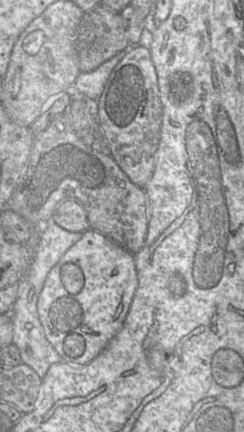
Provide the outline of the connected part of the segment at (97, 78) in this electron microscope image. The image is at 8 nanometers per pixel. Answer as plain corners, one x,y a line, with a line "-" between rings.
140,41
137,44
130,44
125,50
119,52
111,59
89,72
80,72
70,91
84,94
91,99
98,99
108,81
113,68
119,61
135,46
142,46

